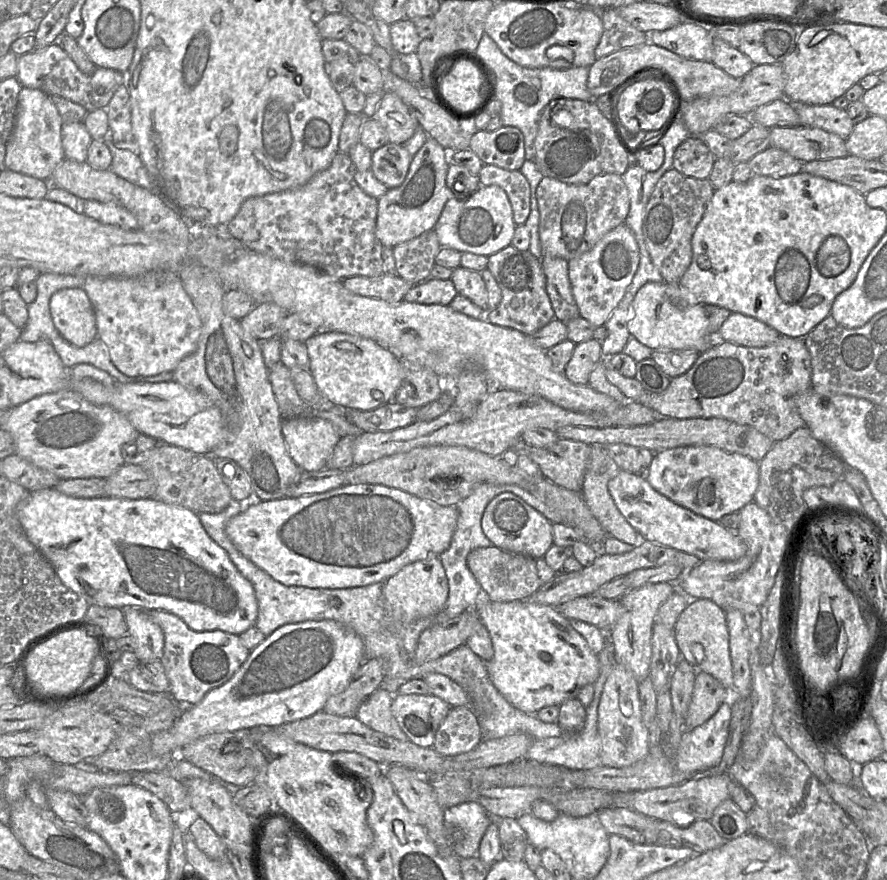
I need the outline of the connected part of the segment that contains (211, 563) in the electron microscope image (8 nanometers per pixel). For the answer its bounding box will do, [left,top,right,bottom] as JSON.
[17,488,258,635]

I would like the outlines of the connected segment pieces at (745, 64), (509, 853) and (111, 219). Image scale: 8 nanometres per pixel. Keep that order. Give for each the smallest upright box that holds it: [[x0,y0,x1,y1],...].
[[713,37,753,78],[496,818,528,861],[82,200,139,230]]

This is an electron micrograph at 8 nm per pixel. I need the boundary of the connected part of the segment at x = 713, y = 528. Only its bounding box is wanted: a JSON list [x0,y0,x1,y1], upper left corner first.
[608,470,747,561]

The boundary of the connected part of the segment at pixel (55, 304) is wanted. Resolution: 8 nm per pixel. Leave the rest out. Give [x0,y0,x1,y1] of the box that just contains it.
[50,288,97,347]

